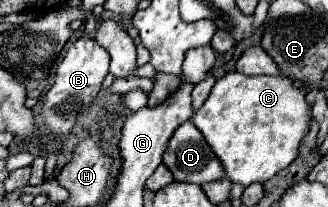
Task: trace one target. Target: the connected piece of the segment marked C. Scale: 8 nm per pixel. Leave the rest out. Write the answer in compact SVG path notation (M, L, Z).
M227 72L219 78L207 98L207 102L197 110L191 122L205 136L207 144L213 148L217 158L221 160L227 178L231 182L239 182L249 186L253 182L267 182L279 170L287 168L295 156L299 156L299 144L307 134L307 126L311 126L311 104L305 98L305 92L297 88L297 84L287 76L245 76L241 72Z

